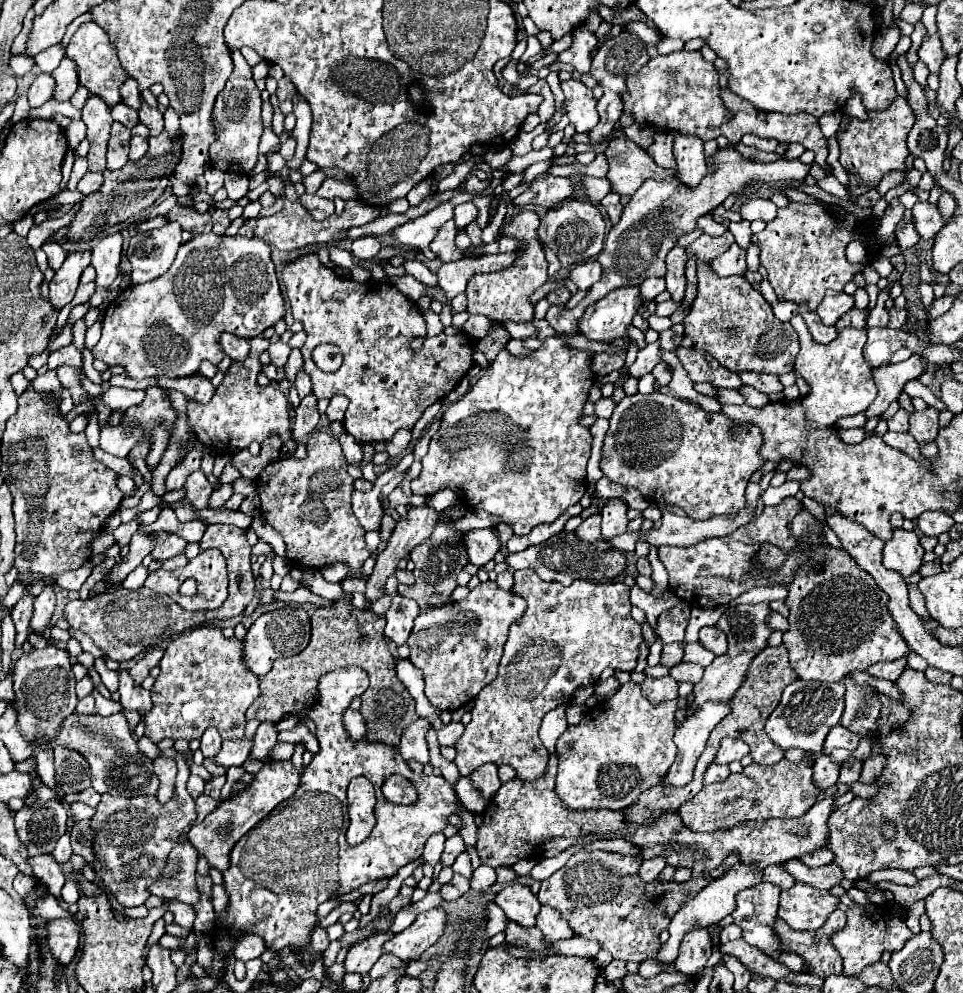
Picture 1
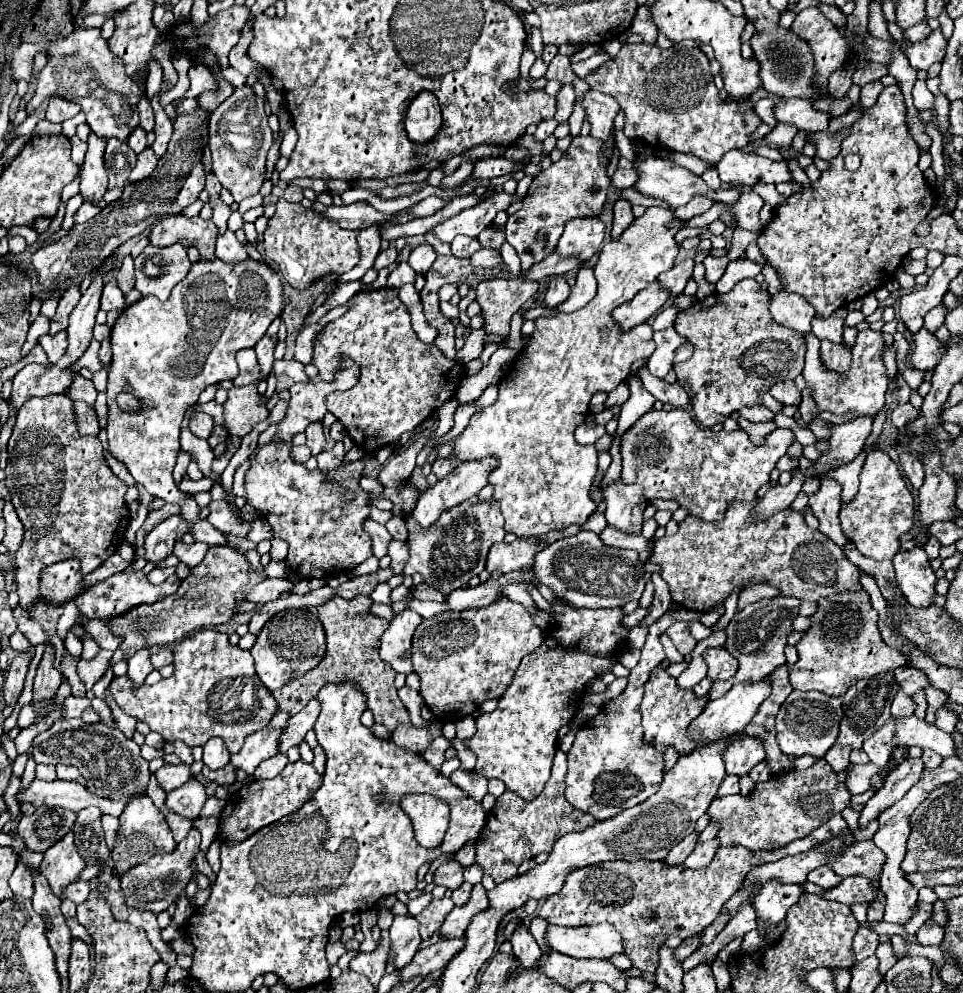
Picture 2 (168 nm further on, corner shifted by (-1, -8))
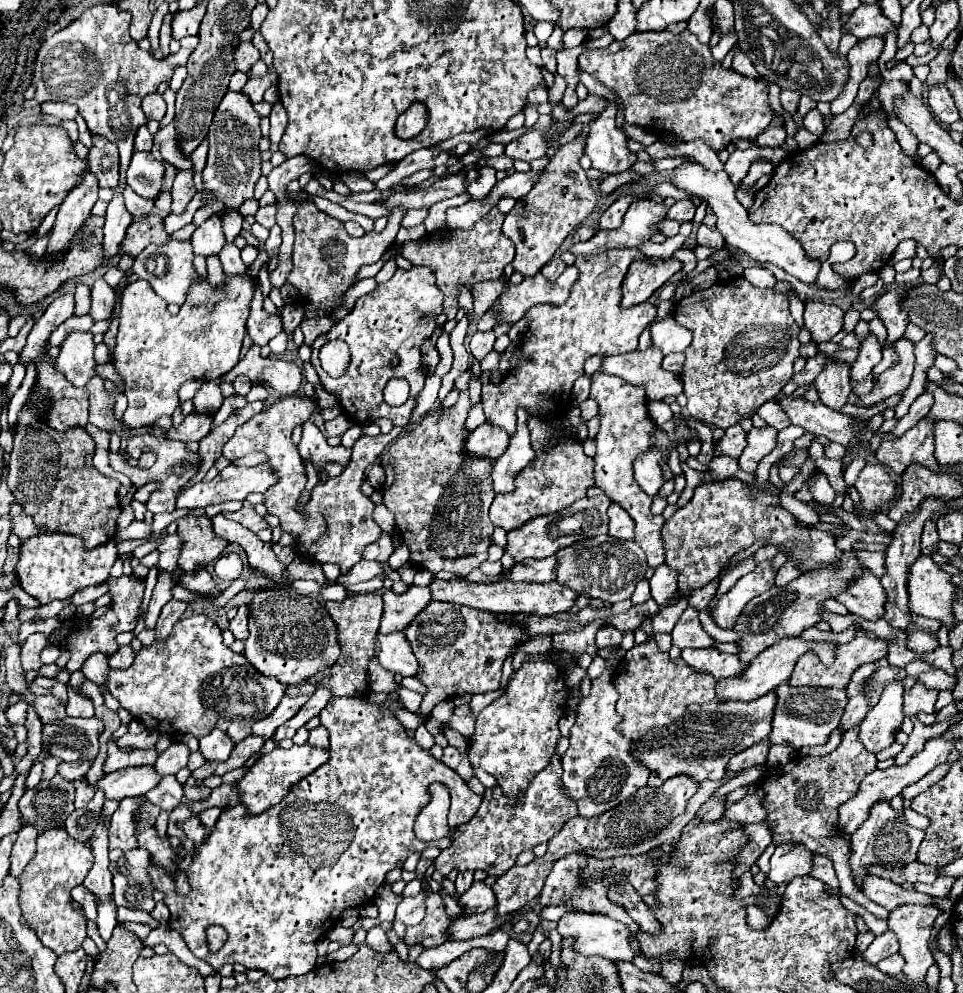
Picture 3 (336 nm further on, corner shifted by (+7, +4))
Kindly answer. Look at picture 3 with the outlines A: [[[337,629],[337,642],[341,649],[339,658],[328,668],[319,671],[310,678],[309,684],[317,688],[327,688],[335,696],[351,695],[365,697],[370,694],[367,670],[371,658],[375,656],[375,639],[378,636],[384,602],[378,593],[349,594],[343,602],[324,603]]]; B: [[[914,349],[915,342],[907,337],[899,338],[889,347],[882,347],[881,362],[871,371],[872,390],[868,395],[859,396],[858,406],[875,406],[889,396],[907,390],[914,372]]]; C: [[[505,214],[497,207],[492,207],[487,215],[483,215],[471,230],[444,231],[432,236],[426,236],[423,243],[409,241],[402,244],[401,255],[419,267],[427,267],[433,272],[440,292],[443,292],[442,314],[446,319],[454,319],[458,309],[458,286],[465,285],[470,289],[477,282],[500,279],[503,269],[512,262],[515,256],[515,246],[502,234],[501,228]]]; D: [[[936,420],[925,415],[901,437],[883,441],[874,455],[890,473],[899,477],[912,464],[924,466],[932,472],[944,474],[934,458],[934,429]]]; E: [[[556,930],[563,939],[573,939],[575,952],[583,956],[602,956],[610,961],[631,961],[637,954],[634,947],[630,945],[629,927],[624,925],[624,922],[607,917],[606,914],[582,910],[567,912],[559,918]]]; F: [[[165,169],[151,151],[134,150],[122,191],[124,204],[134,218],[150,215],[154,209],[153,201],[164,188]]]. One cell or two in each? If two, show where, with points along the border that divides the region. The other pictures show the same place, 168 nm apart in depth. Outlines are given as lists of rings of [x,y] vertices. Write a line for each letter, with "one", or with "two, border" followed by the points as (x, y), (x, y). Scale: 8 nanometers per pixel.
A: one
B: two, border (892, 345), (895, 359), (876, 378), (874, 385)
C: one
D: one
E: one
F: two, border (126, 185), (138, 195), (153, 200)

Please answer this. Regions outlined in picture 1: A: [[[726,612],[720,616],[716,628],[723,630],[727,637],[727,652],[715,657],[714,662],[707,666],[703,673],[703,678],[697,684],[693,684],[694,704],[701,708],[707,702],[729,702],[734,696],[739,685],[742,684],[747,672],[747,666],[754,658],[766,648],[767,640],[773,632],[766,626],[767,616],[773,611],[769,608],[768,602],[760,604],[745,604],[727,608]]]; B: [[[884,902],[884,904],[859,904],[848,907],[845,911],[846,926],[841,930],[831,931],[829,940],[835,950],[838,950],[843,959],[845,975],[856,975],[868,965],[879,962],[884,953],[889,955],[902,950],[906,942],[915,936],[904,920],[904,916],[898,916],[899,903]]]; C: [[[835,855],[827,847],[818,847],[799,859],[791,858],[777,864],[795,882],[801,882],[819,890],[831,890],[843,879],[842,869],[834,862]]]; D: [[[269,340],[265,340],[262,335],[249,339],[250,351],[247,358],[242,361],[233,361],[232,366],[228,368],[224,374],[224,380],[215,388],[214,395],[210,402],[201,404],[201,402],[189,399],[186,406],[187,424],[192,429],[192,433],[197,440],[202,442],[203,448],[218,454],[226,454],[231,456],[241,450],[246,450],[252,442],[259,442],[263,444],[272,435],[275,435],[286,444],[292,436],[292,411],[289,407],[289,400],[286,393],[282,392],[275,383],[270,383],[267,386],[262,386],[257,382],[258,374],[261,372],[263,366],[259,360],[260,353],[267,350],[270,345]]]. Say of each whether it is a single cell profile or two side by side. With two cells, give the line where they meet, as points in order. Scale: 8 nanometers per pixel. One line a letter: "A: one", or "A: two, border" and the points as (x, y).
A: one
B: one
C: two, border (799, 860), (811, 866), (833, 862)
D: one

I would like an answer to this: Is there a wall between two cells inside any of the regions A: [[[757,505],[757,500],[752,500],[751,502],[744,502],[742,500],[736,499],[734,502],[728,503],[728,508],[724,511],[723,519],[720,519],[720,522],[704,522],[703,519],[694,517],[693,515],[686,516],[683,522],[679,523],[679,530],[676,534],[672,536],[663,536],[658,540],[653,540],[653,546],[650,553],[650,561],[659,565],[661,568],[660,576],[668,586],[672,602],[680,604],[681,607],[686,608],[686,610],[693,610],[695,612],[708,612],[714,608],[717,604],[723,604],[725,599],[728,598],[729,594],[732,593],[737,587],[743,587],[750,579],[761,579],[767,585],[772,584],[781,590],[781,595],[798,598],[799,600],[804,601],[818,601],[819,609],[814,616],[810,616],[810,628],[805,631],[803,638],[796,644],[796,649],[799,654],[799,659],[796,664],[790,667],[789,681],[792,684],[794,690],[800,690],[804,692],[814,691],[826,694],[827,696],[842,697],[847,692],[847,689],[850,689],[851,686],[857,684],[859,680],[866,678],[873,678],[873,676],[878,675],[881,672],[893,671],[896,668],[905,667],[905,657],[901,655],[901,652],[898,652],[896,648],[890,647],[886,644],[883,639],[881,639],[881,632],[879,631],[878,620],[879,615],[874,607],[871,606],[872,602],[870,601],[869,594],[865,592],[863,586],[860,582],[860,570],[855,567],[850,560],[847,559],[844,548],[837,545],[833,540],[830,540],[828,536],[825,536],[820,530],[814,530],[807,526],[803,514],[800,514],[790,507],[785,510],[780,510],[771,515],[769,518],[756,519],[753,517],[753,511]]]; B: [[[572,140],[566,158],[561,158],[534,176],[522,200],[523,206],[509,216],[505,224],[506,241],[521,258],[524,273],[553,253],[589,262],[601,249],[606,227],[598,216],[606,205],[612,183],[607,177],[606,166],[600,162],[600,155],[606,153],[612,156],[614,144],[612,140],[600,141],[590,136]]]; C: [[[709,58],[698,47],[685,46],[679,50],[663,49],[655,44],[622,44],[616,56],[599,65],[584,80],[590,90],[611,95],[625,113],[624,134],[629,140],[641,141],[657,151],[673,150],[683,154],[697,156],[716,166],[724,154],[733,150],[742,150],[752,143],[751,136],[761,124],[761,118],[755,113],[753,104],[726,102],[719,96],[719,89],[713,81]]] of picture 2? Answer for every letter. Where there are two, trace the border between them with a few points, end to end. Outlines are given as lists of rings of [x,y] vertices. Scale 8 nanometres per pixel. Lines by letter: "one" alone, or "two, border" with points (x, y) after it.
A: two, border (862, 588), (857, 592), (835, 593), (817, 600)
B: two, border (597, 217), (575, 217), (570, 220), (564, 226), (554, 252)
C: one

